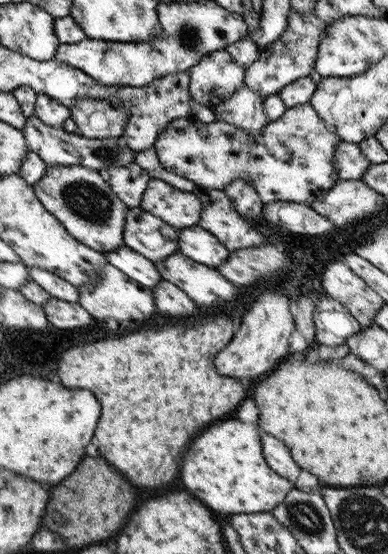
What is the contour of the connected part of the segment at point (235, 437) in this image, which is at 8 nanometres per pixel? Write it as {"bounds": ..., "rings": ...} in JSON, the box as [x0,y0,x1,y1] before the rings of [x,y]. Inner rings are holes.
{"bounds":[180,419,294,514],"rings":[[[236,419],[214,423],[192,439],[180,461],[180,481],[206,507],[236,514],[270,512],[284,499],[286,489],[294,487],[266,467],[256,427]]]}

